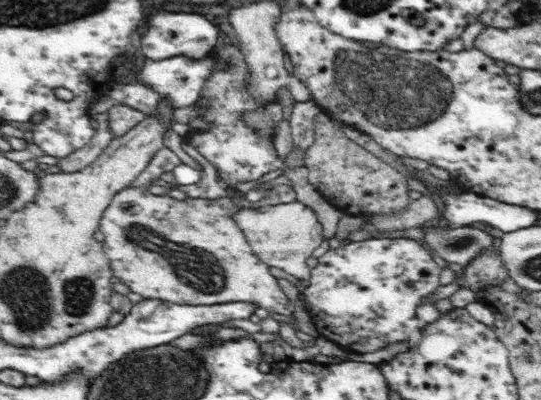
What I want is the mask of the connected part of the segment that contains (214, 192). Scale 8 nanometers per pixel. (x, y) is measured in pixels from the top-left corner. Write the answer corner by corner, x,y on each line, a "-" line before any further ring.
185,141
181,143
181,148
183,151
190,156
197,164
202,166
202,177
199,179
197,183
191,183
191,185
180,185
178,189
185,192
187,197
193,197
193,198
202,198
202,199
217,199
221,197
229,197
233,199
233,202
235,205
237,205
240,209
248,208
250,206
250,202
248,202
244,196
237,197
237,195
232,195
232,192
228,190
226,187
221,187
218,182
218,173
195,149
195,147
191,147
188,143

